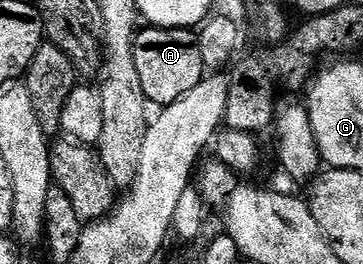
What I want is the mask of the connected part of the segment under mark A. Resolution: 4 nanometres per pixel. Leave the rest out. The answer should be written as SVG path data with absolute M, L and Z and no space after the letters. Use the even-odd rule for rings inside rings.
M147 26L136 31L131 41L131 61L137 70L137 78L141 82L141 90L148 101L158 106L166 106L177 102L193 86L203 80L205 67L201 52L196 44L196 33L186 28L157 28Z

